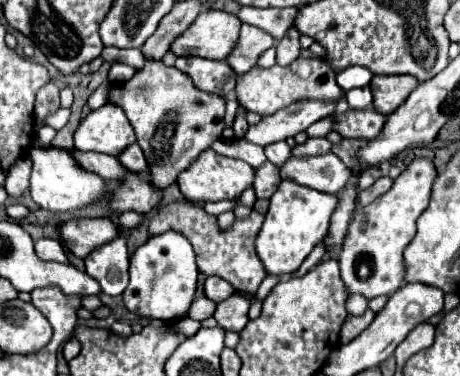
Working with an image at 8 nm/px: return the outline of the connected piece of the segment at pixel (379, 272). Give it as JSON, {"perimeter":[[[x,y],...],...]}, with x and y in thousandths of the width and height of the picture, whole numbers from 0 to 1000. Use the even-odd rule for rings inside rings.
{"perimeter":[[[902,420],[854,484],[850,505],[824,521],[815,537],[780,553],[759,596],[759,612],[750,622],[746,670],[737,681],[741,702],[741,739],[754,755],[759,782],[789,782],[793,793],[815,787],[850,787],[880,739],[880,691],[876,665],[889,654],[889,644],[902,633],[902,590],[915,574],[915,564],[933,548],[937,500],[950,473],[950,447],[941,426],[933,420]],[[780,691],[793,691],[807,702],[807,734],[798,745],[785,745],[776,734]]]}

